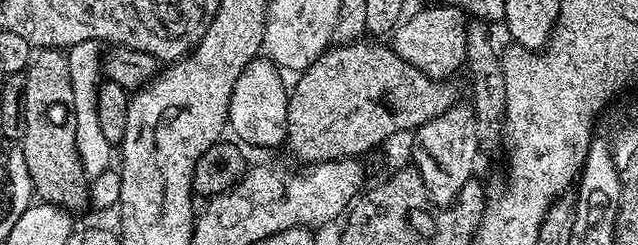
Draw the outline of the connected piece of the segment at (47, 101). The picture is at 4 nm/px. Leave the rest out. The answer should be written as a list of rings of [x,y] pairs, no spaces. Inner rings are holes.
[[[41,49],[34,54],[25,76],[25,131],[19,140],[23,157],[27,161],[27,173],[33,182],[36,198],[42,203],[53,204],[64,208],[69,213],[76,213],[81,206],[90,202],[90,184],[87,182],[87,172],[83,169],[81,158],[77,155],[75,127],[72,122],[52,123],[49,120],[49,110],[56,103],[72,104],[72,69],[68,58],[57,49]]]

